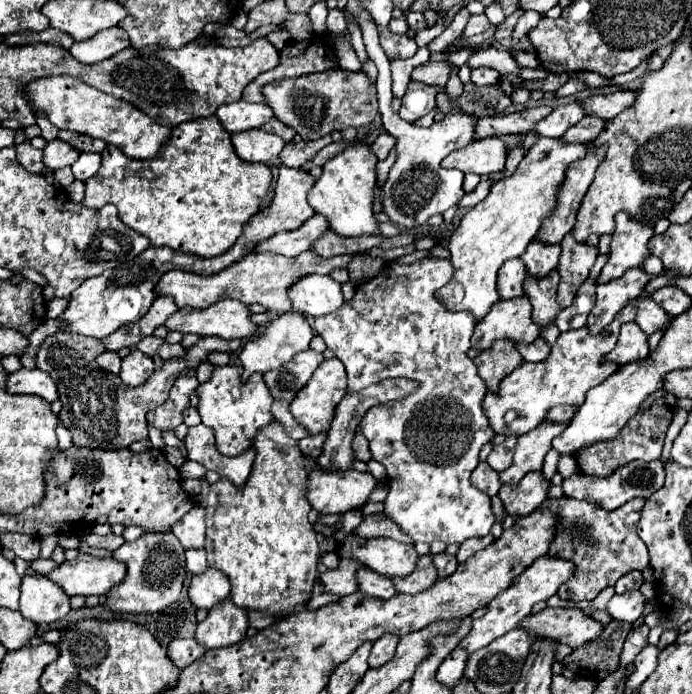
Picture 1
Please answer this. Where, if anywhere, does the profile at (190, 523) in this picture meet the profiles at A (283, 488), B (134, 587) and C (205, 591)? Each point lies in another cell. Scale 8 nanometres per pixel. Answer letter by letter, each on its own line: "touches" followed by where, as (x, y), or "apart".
A: touches (206, 526)
B: touches (178, 540)
C: apart

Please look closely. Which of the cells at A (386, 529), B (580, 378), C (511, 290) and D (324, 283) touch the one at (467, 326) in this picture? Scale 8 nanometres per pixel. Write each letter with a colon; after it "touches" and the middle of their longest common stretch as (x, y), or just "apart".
A: touches (399, 526)
B: touches (487, 415)
C: apart
D: touches (330, 312)

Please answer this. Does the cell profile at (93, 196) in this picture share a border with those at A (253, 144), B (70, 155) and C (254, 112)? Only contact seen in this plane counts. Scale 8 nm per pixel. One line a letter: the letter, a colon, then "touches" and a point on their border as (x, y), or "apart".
A: touches (242, 158)
B: apart
C: touches (222, 124)

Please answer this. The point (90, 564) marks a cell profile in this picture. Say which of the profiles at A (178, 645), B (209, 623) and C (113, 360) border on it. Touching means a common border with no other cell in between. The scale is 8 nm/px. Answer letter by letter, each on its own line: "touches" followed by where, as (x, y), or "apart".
A: apart
B: apart
C: apart

